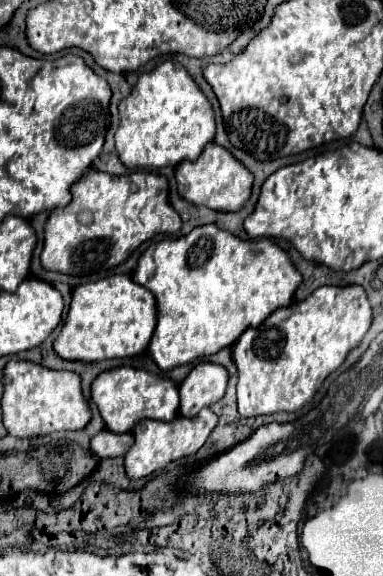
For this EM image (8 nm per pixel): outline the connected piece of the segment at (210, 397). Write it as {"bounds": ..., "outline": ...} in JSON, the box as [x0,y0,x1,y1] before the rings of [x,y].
{"bounds":[179,362,229,418],"outline":[[[213,362],[197,364],[189,376],[179,384],[181,406],[179,414],[185,418],[195,416],[201,408],[207,408],[223,398],[229,374],[223,366]]]}

